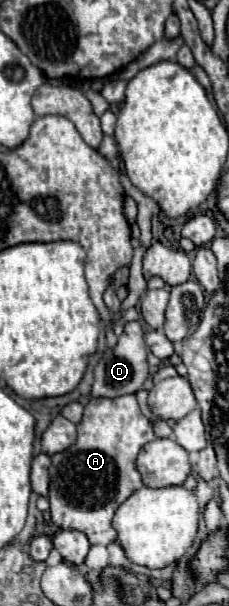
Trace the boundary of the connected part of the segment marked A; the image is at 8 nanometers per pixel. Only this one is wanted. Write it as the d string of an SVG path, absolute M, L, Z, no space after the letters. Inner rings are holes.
M134 394L120 398L90 398L84 406L84 416L78 422L78 438L76 442L60 454L52 456L50 464L50 514L52 522L62 530L80 530L86 534L90 544L110 544L116 540L116 530L112 526L112 516L116 508L138 488L142 488L142 478L136 470L136 456L140 448L154 440L152 422L140 412Z

